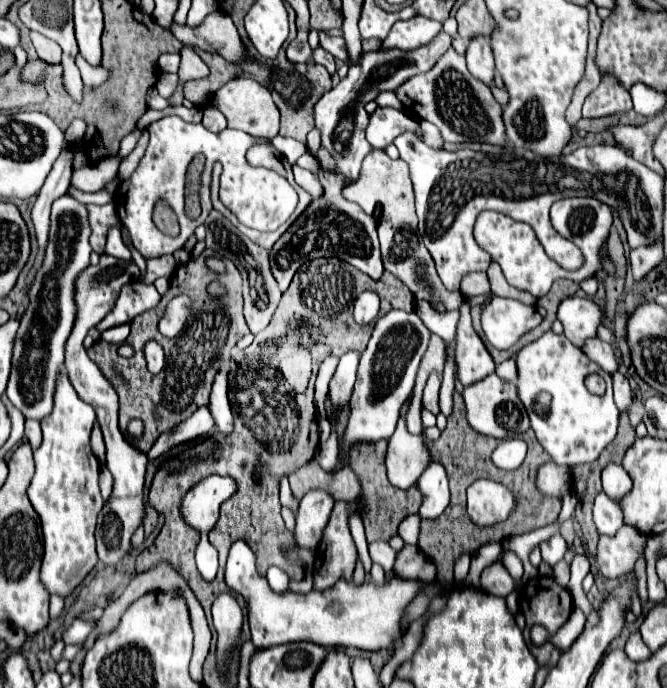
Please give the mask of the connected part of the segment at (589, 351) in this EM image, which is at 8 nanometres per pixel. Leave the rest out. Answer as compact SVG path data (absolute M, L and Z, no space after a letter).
M591 340L591 344L585 346L585 354L597 362L605 372L613 374L619 370L619 362L615 358L615 352L613 348L607 344L607 342L601 342L601 340Z

